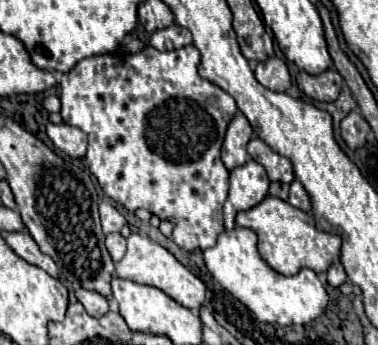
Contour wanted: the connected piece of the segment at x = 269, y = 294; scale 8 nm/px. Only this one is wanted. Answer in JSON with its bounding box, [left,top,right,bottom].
[203,226,327,324]

